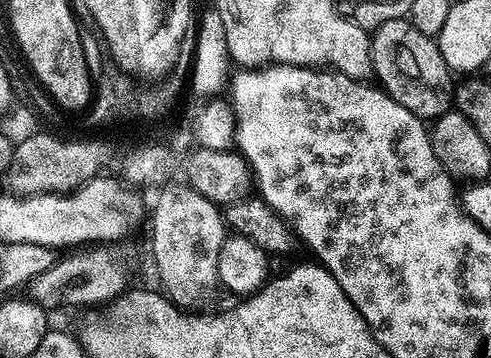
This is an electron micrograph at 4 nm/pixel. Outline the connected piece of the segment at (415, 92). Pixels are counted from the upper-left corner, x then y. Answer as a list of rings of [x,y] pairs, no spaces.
[[[410,18],[385,21],[385,25],[374,28],[371,35],[371,63],[375,77],[379,77],[382,90],[393,96],[405,109],[409,109],[418,119],[434,121],[446,111],[452,110],[456,84],[451,83],[453,72],[445,65],[445,57],[441,57],[438,42],[432,36],[421,33],[414,27]]]

